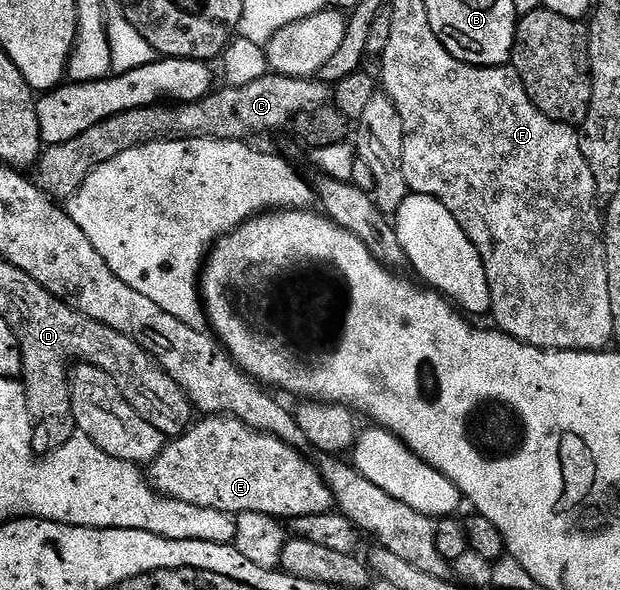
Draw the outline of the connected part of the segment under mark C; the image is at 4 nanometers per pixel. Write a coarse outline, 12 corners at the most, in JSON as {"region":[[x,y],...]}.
{"region":[[268,73],[192,103],[133,109],[48,146],[36,184],[57,201],[124,151],[250,140],[328,106],[317,77]]}

